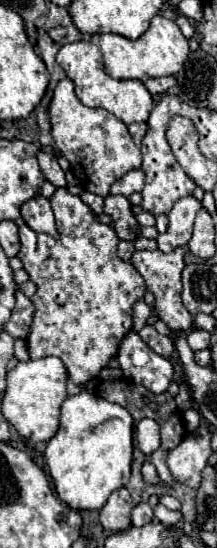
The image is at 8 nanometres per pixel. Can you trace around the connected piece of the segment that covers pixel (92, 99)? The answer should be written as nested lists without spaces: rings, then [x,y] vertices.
[[[79,40],[79,42],[71,42],[71,44],[61,46],[57,52],[57,62],[65,70],[65,74],[73,80],[75,94],[85,106],[105,108],[125,124],[147,120],[147,116],[153,108],[153,98],[147,92],[147,88],[139,80],[115,80],[115,78],[111,78],[103,68],[101,50],[95,42]]]

